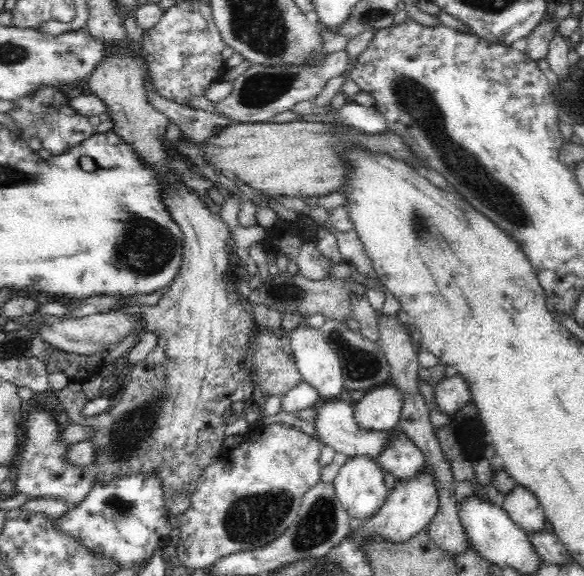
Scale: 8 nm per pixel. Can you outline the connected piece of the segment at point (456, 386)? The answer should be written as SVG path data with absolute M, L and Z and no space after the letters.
M460 374L436 383L433 386L433 396L433 409L447 415L450 419L471 402L468 384Z

